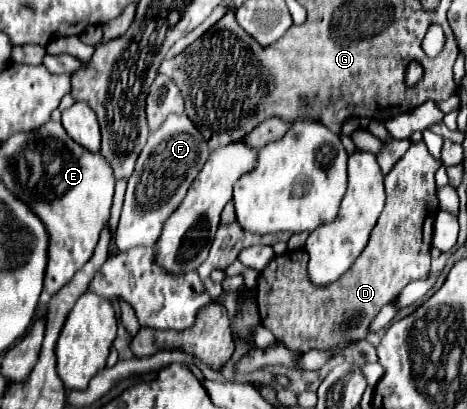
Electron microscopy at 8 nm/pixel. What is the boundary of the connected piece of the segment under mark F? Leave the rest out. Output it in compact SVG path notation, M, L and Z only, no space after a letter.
M168 115L164 125L150 133L146 147L136 161L136 169L128 179L126 199L116 231L116 245L120 251L128 251L132 247L154 247L160 237L162 223L180 205L208 155L210 151L204 137L186 115Z

